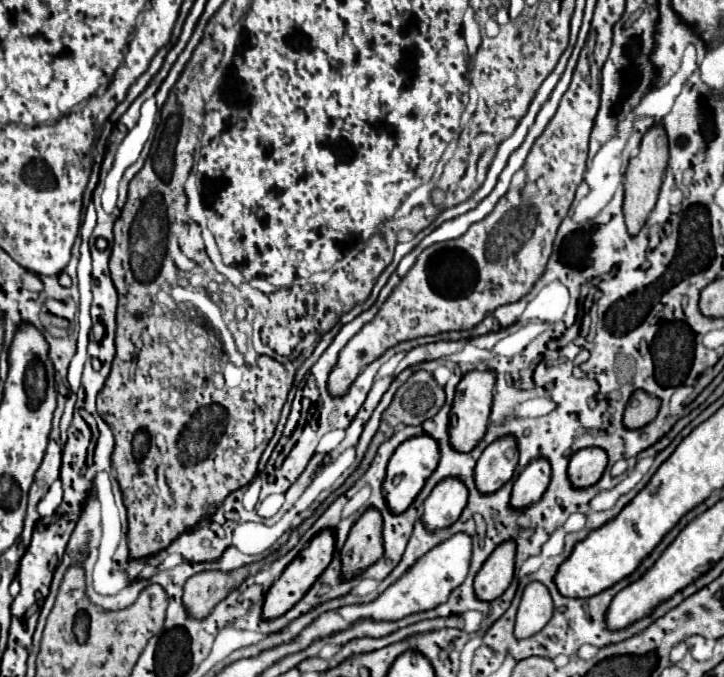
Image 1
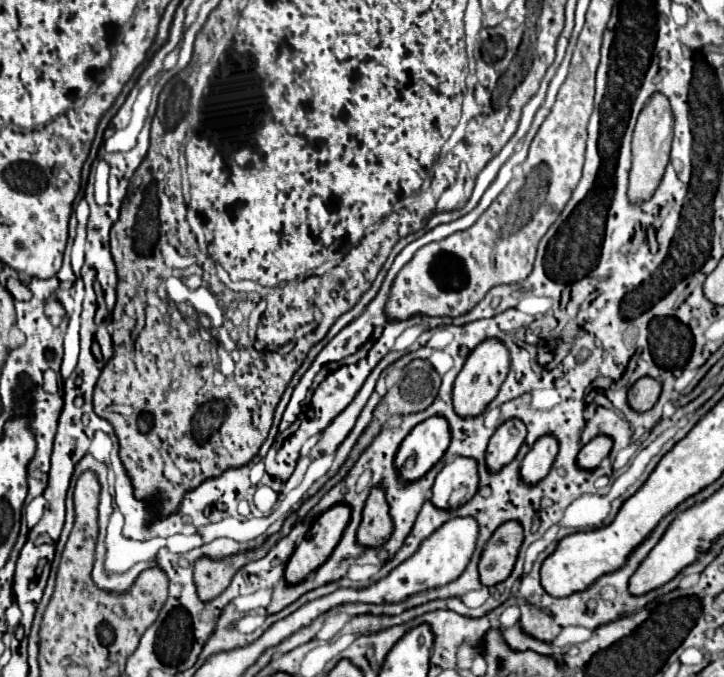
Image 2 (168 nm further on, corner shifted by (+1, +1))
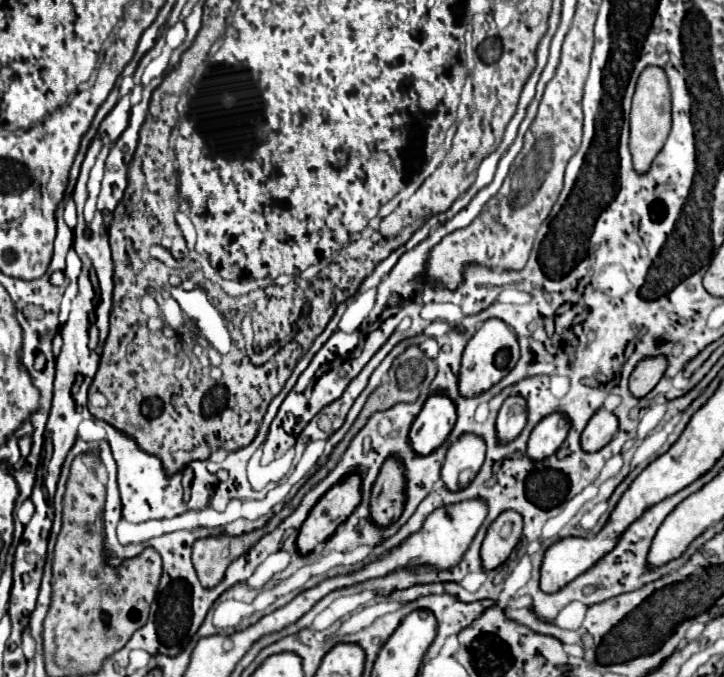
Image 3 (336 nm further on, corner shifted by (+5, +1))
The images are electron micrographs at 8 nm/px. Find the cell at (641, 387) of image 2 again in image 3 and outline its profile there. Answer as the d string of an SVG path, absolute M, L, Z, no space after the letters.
M656 355L652 359L642 359L630 375L630 391L634 397L644 397L654 389L654 385L662 379L668 361L664 355Z

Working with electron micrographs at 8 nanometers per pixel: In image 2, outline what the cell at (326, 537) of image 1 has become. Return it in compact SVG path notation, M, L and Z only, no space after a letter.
M334 505L316 517L304 541L296 547L286 565L284 579L288 585L300 583L300 579L306 579L312 571L316 571L316 567L320 567L320 563L324 563L324 559L328 559L348 525L348 519L348 505Z

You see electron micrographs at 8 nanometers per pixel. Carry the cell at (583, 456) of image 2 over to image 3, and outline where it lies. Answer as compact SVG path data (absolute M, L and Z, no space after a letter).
M598 409L582 431L582 449L584 451L600 451L604 445L612 441L618 431L618 419L612 411Z

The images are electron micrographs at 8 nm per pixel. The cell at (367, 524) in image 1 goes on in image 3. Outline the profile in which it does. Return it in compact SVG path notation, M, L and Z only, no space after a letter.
M394 455L388 457L372 487L370 515L376 525L392 525L404 507L404 465Z

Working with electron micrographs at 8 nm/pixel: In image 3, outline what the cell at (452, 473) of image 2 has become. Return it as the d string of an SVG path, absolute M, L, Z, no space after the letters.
M464 433L450 445L446 453L446 461L442 465L442 481L450 491L460 489L458 477L464 469L470 469L474 475L480 471L486 455L486 443L480 435Z

